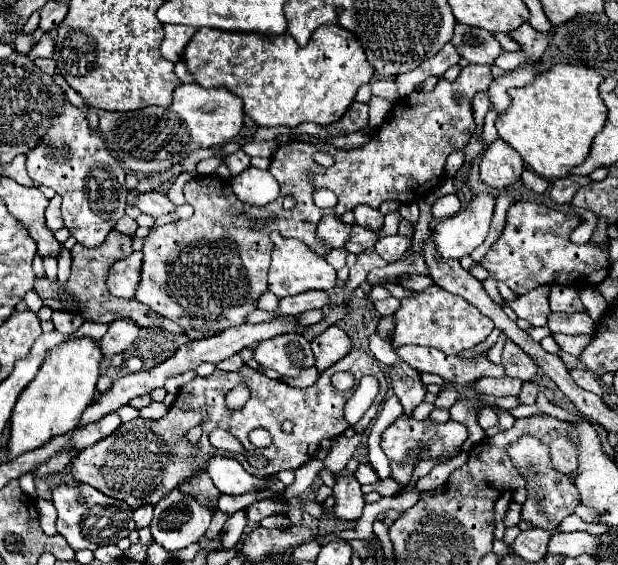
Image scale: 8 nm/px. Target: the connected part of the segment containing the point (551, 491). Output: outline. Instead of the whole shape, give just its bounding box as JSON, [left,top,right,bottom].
[508,435,580,529]

